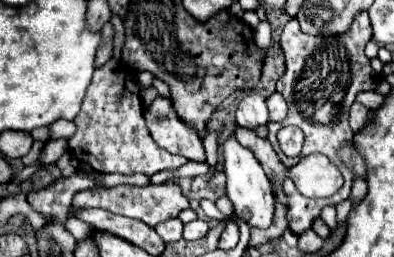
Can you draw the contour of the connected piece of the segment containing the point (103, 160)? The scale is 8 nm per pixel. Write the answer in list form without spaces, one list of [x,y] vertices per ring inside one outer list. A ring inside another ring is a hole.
[[[111,57],[109,63],[105,63],[101,69],[93,73],[93,81],[87,89],[81,113],[75,117],[77,131],[73,137],[67,139],[69,153],[77,161],[87,163],[97,173],[155,175],[159,171],[177,169],[185,165],[187,163],[185,157],[171,155],[153,141],[145,125],[143,110],[144,105],[135,77],[129,73],[123,73],[119,69],[119,61]]]

